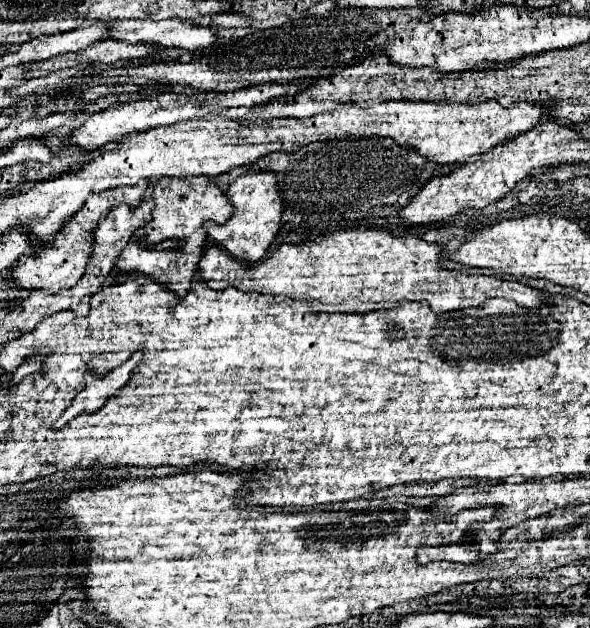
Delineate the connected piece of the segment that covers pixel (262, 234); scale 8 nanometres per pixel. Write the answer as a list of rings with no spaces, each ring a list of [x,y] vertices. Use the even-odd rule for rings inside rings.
[[[260,171],[260,173],[244,173],[236,177],[236,181],[228,187],[228,199],[234,205],[234,215],[224,225],[210,223],[206,227],[210,243],[226,249],[236,259],[256,263],[264,257],[268,247],[272,245],[278,229],[280,229],[280,217],[284,211],[284,203],[278,191],[278,179],[272,171]]]

